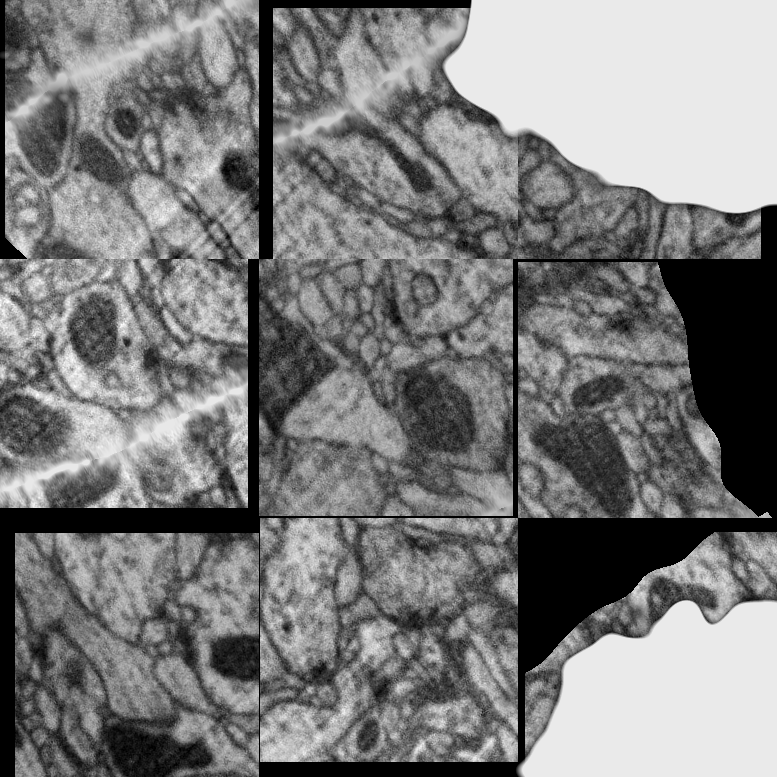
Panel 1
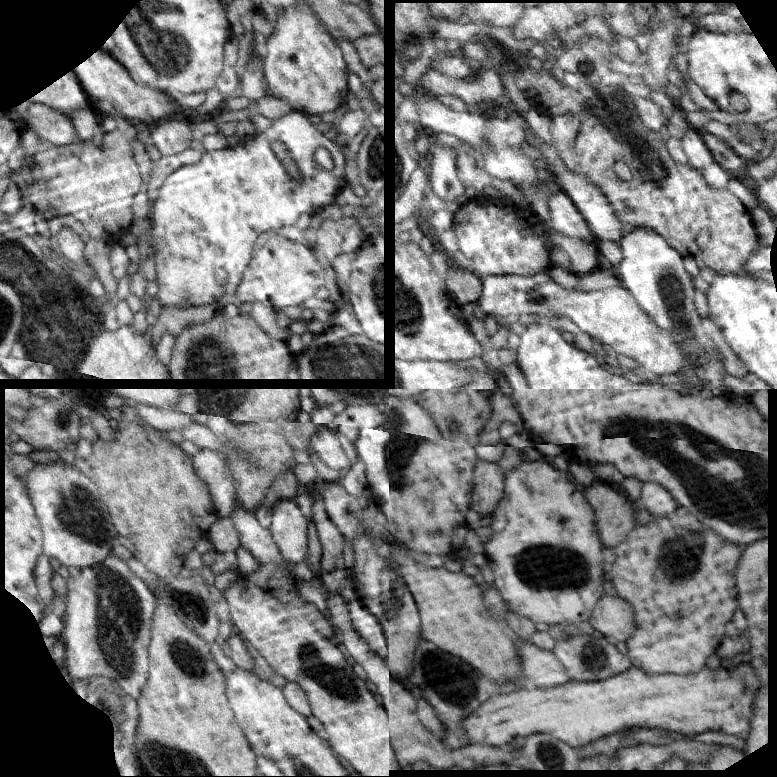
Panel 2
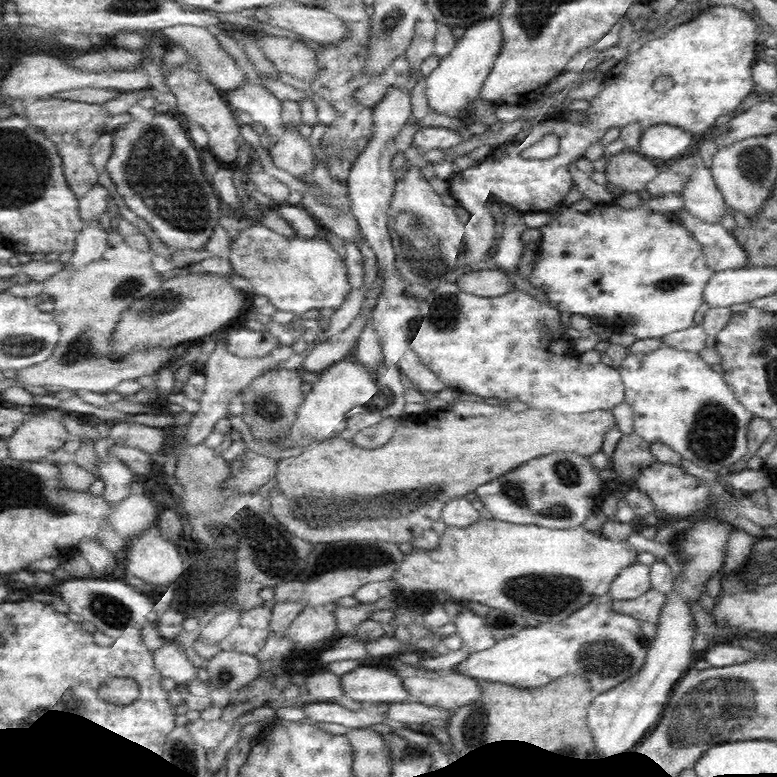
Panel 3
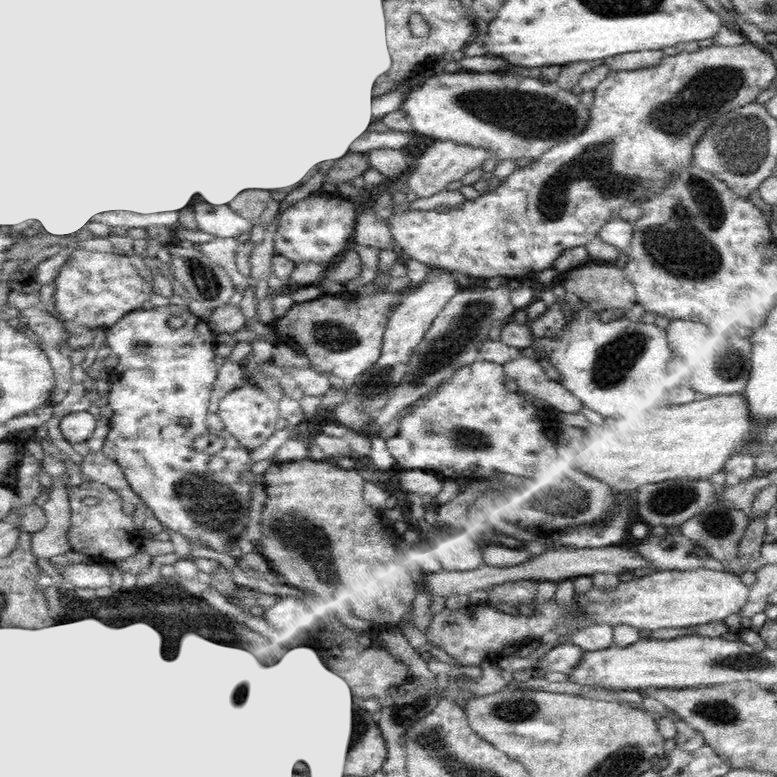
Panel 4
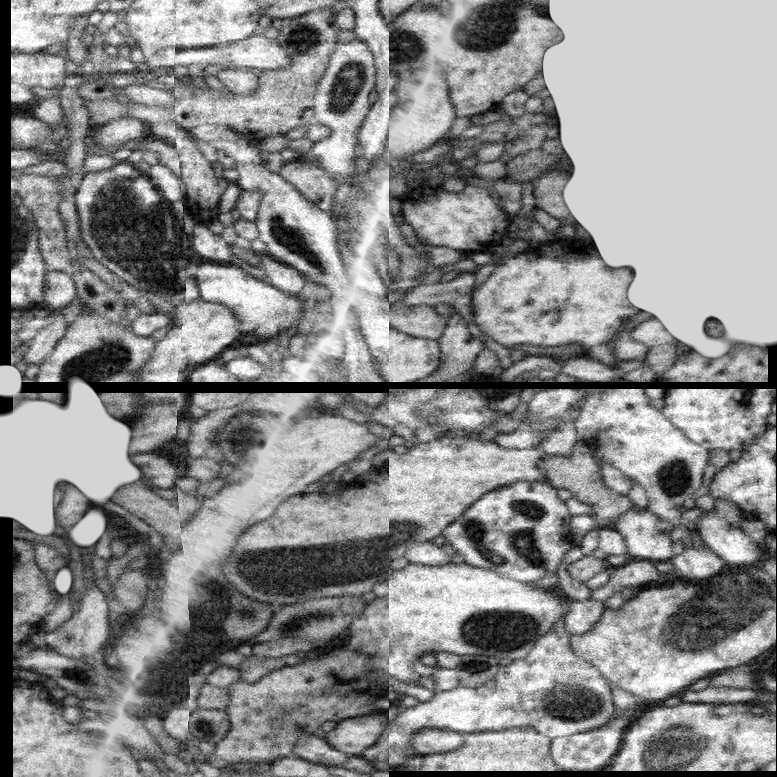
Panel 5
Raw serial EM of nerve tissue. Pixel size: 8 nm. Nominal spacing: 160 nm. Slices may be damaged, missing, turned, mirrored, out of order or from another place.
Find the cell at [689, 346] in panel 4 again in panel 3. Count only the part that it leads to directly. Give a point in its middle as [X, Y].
[744, 171]

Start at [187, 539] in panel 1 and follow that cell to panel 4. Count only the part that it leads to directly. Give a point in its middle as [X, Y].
[529, 375]

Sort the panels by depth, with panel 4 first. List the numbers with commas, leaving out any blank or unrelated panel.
4, 2, 1, 3, 5

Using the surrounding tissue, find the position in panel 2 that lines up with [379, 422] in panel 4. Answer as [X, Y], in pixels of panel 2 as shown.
[354, 398]

